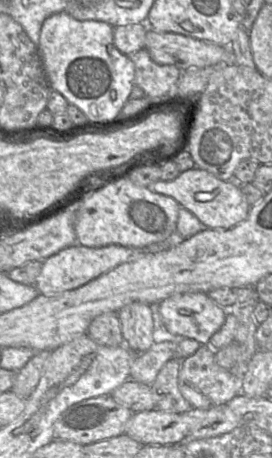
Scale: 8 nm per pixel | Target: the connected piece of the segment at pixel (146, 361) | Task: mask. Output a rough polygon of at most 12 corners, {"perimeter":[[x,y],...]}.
{"perimeter":[[176,342],[154,343],[135,354],[129,379],[150,386],[178,356]]}

